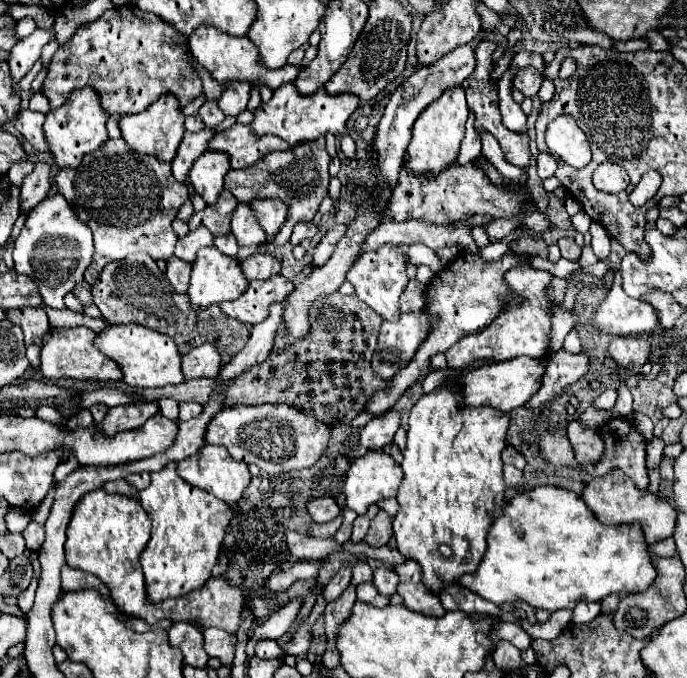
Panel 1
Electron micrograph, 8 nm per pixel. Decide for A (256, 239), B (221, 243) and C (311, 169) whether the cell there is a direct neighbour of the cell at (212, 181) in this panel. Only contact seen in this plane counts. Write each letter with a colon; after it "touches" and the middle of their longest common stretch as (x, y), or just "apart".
A: apart
B: apart
C: touches (224, 178)

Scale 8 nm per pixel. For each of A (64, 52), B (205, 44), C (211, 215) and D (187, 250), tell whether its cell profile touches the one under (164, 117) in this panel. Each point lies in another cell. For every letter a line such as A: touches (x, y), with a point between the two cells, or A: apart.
A: touches (153, 102)
B: apart
C: apart
D: apart

